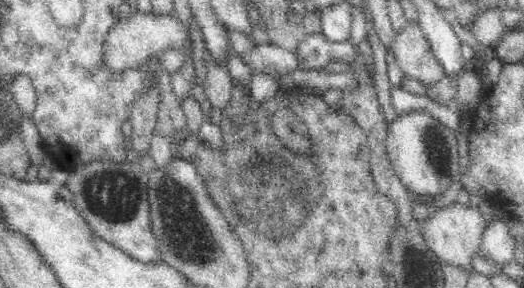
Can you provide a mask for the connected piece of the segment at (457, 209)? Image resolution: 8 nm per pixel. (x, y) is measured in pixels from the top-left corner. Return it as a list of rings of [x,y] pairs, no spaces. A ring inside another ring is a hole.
[[[458,201],[443,208],[435,207],[430,216],[421,223],[421,236],[429,251],[442,263],[455,267],[469,267],[471,259],[477,254],[486,221],[475,205],[461,205]]]

